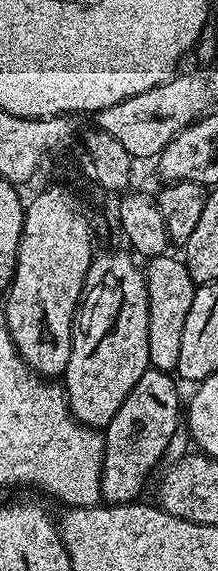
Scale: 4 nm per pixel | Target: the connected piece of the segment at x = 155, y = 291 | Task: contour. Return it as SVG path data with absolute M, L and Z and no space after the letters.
M173 253L158 255L145 264L144 274L148 289L148 357L156 371L177 372L180 361L180 341L184 337L184 320L192 305L196 284L188 273L185 262Z

